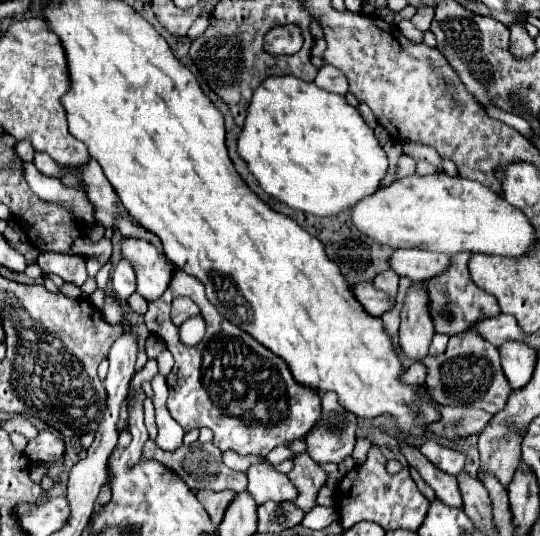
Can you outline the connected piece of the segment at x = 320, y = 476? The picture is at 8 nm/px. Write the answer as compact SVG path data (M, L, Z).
M307 452L303 454L295 454L293 458L295 468L293 472L287 474L287 478L293 482L293 486L297 488L297 498L295 504L303 510L309 512L315 506L315 498L319 488L325 484L327 472L321 468L319 462L315 462Z

